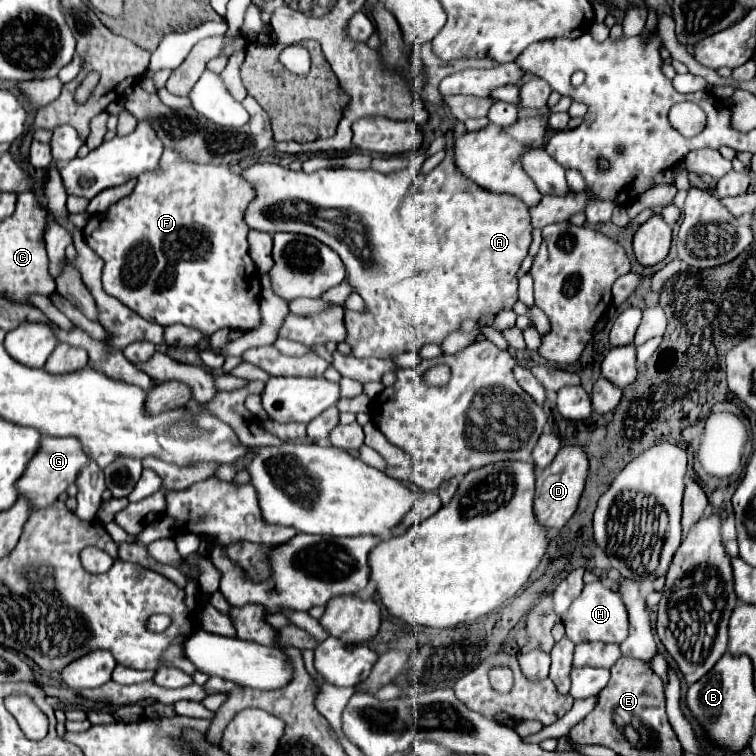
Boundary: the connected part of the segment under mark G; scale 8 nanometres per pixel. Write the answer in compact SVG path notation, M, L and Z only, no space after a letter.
M41 437L37 453L31 457L25 473L15 485L19 491L19 497L29 499L33 509L49 507L75 481L75 477L85 467L85 463L87 463L87 457L75 437Z

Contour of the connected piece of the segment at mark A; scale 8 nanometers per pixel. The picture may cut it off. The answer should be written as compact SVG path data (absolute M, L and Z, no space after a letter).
M453 145L447 149L447 157L427 175L419 175L415 181L407 171L395 171L395 173L379 173L373 169L319 169L315 173L303 173L303 171L291 171L289 167L281 167L275 163L255 163L249 169L241 171L241 177L249 181L249 185L255 191L253 201L245 209L245 223L255 229L255 231L267 231L267 233L279 233L279 231L291 231L291 233L301 233L319 239L327 247L331 247L341 261L347 267L347 281L349 285L363 297L365 301L365 311L345 311L345 329L347 337L345 343L353 349L355 357L381 357L381 359L391 359L397 353L419 353L419 349L425 343L437 343L441 345L443 339L461 329L461 323L465 319L479 321L485 315L497 315L503 309L511 309L517 301L517 277L515 273L521 267L521 261L529 253L531 245L531 217L529 217L529 207L521 203L515 195L497 195L491 191L485 191L471 179L465 179L465 175L457 169L455 157L453 157Z

